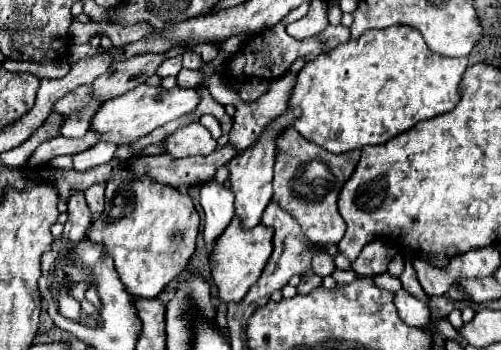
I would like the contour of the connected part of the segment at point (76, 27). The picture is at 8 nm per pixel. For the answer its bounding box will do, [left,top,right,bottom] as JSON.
[70,22,98,44]

